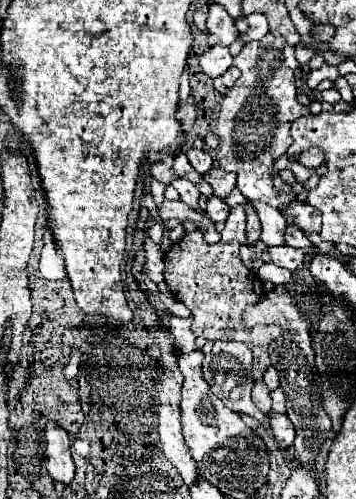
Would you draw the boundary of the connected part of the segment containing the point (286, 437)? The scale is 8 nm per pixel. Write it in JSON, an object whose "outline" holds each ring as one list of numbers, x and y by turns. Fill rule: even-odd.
{"outline":[[272,412,270,414,270,430,282,448,290,448,294,444,294,426,286,414]]}

